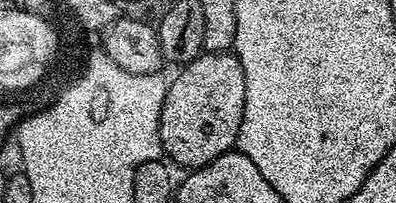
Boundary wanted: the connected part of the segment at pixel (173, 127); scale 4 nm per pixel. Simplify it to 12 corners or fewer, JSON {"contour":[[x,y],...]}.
{"contour":[[204,52],[170,79],[159,117],[176,167],[239,141],[245,68]]}

